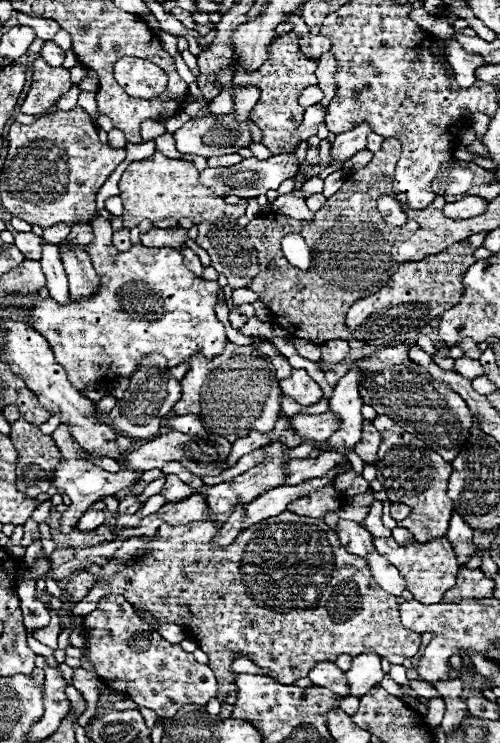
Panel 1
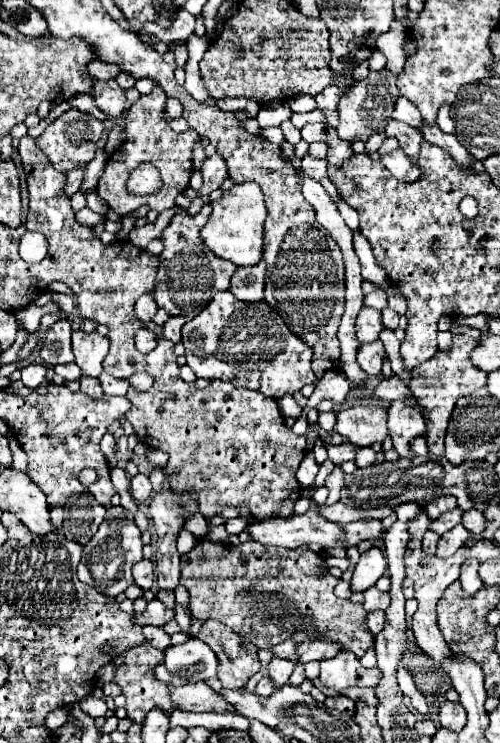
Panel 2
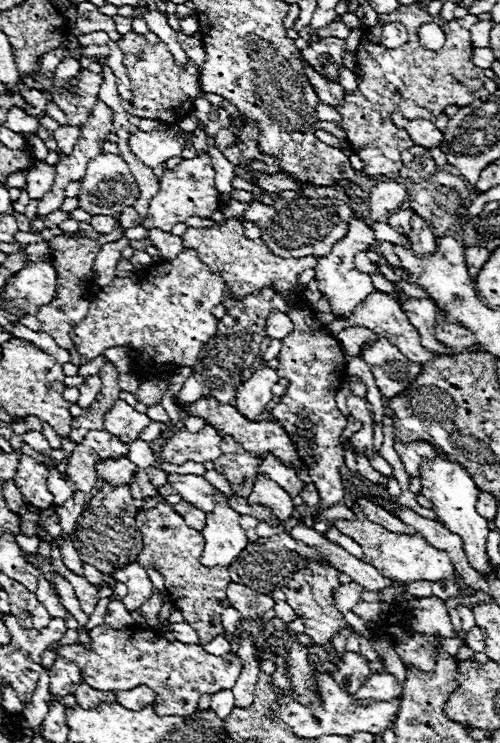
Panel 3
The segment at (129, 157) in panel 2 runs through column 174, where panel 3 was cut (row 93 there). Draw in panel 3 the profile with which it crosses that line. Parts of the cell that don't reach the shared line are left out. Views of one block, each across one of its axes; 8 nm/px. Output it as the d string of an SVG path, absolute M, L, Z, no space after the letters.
M128 32L118 42L118 46L124 52L126 74L130 78L132 92L136 98L132 108L128 108L130 114L134 114L138 118L152 118L152 120L162 120L162 122L174 124L192 112L194 98L198 96L198 92L202 92L198 88L198 70L192 64L188 64L186 68L180 68L174 62L168 46L152 32L148 32L148 34Z

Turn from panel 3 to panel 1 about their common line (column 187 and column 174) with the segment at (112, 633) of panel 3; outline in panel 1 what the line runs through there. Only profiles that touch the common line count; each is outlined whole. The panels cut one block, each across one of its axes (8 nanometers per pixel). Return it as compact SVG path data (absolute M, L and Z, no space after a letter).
M104 596L98 608L84 616L84 636L88 660L92 660L98 676L138 706L154 710L160 718L174 718L186 704L206 706L206 702L216 696L214 672L206 664L196 662L180 644L166 642L156 630L142 622L124 596Z

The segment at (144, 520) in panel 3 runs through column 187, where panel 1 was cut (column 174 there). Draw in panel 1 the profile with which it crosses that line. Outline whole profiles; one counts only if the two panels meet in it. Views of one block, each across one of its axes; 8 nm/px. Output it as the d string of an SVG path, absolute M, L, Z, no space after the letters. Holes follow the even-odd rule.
M282 512L280 516L272 516L242 530L230 546L212 548L212 538L220 528L222 524L214 522L192 522L178 526L162 524L152 540L126 540L106 566L90 566L86 570L100 576L100 580L80 602L76 602L72 614L86 616L96 610L96 604L104 594L120 594L136 608L152 612L156 622L180 624L186 634L190 630L200 646L229 654L220 655L220 661L210 661L210 666L214 668L218 683L216 697L221 703L232 705L237 696L234 686L237 674L232 671L232 663L237 656L246 656L254 664L268 668L274 672L274 680L282 684L292 684L294 680L308 676L312 664L320 660L334 662L338 654L348 654L348 636L356 636L350 644L352 657L368 650L388 658L392 664L401 665L406 658L416 656L420 648L420 634L408 632L408 628L400 624L398 598L384 592L376 584L366 560L346 552L336 532L330 530L322 520L300 524L292 512ZM142 550L144 556L136 558L134 554Z

